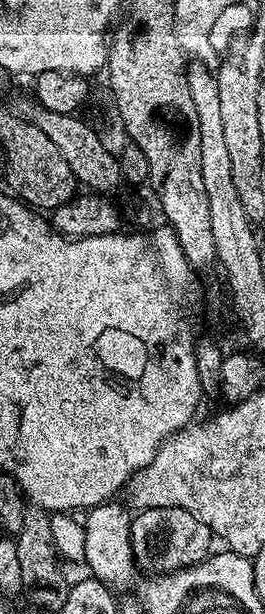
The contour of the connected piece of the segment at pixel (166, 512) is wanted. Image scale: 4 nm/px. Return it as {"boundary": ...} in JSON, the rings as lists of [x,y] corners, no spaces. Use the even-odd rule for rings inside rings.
{"boundary":[[[185,508],[140,510],[131,520],[131,549],[138,566],[150,572],[171,572],[201,562],[210,556],[213,534],[209,526]]]}

